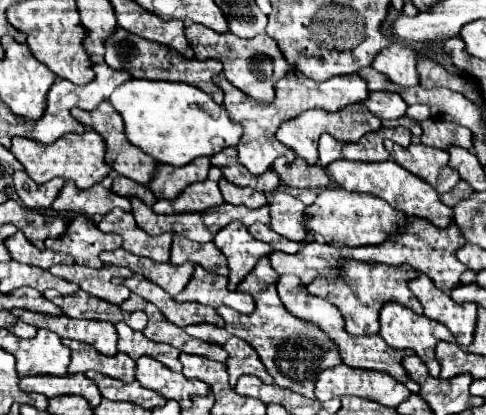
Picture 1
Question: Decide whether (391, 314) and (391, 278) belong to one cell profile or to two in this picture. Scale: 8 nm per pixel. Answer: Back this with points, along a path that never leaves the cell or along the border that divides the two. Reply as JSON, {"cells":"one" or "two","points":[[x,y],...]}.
{"cells":"two","points":[[379,333],[379,328],[381,328],[381,324],[379,324],[380,311],[389,302],[397,302],[397,304],[413,310],[415,314],[423,315]]}

